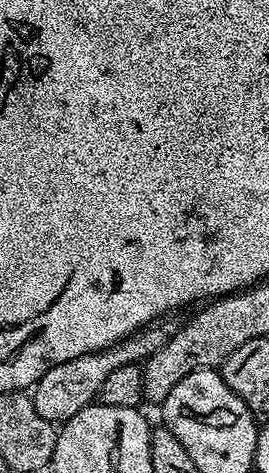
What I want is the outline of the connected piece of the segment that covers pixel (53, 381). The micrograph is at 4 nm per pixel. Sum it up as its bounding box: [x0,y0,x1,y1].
[30,327,168,423]

